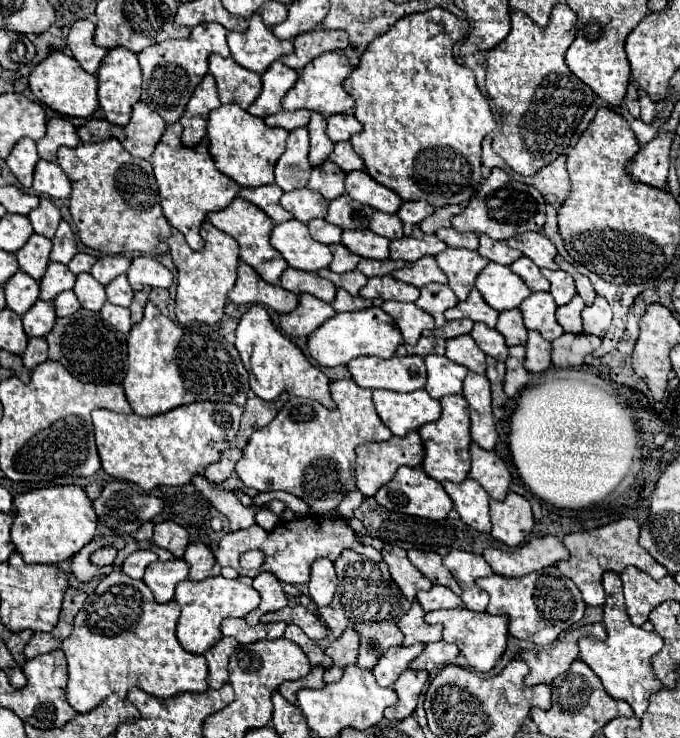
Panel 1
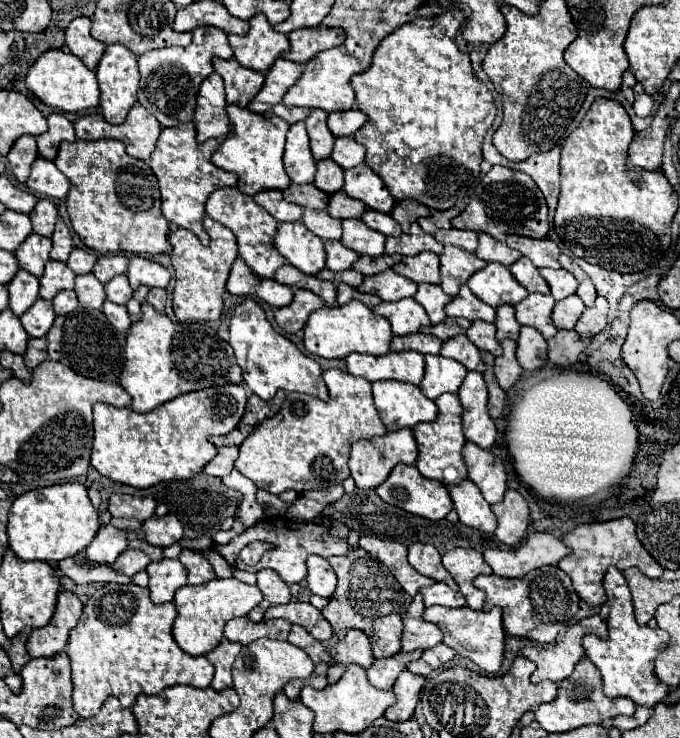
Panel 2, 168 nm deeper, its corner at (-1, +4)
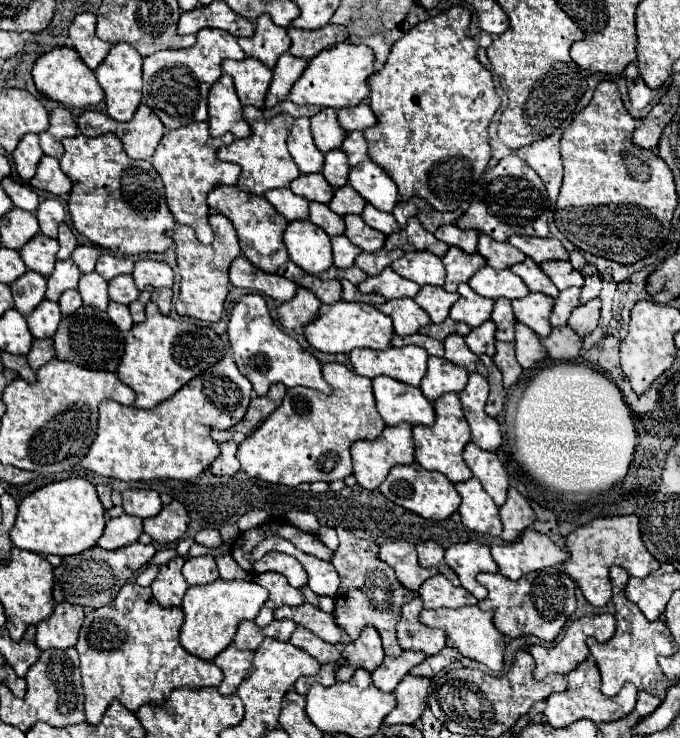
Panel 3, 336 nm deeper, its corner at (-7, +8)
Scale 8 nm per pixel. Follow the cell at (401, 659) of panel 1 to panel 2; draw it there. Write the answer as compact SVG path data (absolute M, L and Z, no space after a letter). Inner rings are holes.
M412 650L412 652L398 652L390 658L374 660L372 666L366 670L370 684L380 690L390 690L398 674L406 668L406 664L412 660L418 660L420 656L422 656L422 650Z

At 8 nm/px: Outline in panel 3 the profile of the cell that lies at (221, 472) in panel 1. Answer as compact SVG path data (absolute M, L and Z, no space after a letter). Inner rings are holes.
M236 442L220 444L220 456L210 464L210 472L216 476L234 476L240 470L236 450L238 450Z

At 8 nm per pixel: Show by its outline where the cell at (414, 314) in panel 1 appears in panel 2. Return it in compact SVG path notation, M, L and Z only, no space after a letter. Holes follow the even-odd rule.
M414 298L380 302L378 306L374 306L374 312L390 320L392 332L396 336L408 336L418 332L422 326L430 326L430 318L426 316L426 310Z

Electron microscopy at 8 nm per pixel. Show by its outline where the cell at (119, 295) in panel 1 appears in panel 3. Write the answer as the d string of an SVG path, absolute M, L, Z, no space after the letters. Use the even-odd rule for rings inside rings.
M128 274L128 276L118 276L118 278L110 280L108 282L108 294L110 294L110 300L128 306L130 302L134 302L138 298L140 290L134 286L132 276Z

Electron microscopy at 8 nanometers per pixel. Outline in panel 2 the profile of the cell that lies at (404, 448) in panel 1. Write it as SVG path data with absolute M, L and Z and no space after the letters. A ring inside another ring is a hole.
M402 428L396 432L388 432L380 438L372 438L372 440L358 440L352 444L352 452L350 452L350 472L352 478L356 482L358 488L362 490L370 490L380 486L388 474L392 472L392 468L396 464L414 464L418 456L416 450L416 440L414 440L414 432L410 428Z

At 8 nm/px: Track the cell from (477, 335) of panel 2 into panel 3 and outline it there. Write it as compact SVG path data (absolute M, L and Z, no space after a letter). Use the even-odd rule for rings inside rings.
M486 320L484 324L476 326L470 330L468 336L464 336L468 348L476 354L476 356L482 356L482 354L488 354L488 356L494 356L496 348L494 348L494 322L492 320Z

